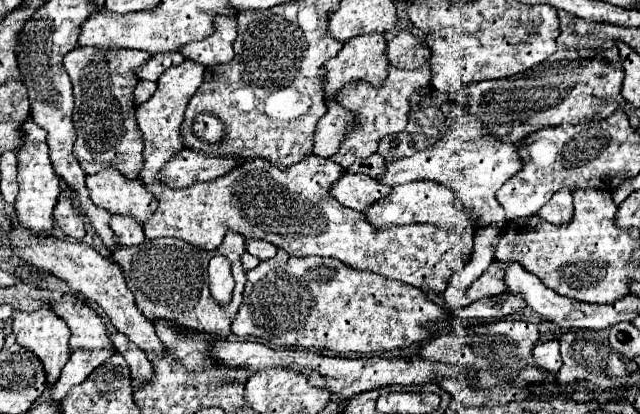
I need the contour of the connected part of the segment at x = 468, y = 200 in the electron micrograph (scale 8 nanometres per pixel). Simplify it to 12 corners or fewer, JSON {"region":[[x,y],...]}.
{"region":[[477,127],[387,163],[389,187],[431,179],[471,223],[505,219],[495,193],[519,169],[517,145]]}

